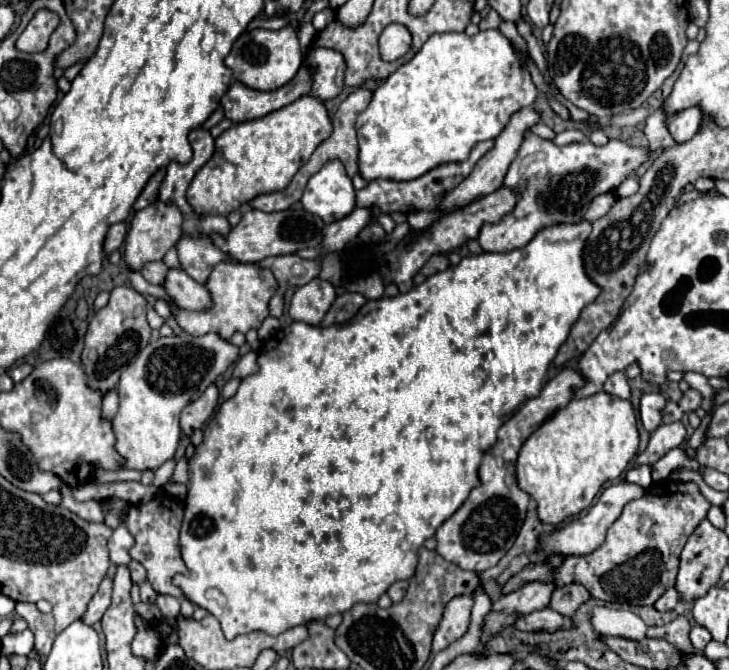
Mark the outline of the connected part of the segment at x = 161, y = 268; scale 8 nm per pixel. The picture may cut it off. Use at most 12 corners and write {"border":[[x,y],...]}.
{"border":[[162,261],[146,263],[140,271],[148,283],[164,285],[168,267]]}

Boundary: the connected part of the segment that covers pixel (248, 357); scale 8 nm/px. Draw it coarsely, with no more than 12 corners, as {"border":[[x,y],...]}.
{"border":[[248,351],[234,365],[234,377],[244,377],[258,371],[254,351]]}

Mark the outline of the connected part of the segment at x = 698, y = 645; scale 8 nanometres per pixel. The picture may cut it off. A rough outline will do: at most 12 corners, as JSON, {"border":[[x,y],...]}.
{"border":[[700,625],[690,631],[690,641],[694,649],[704,651],[712,641],[708,631]]}

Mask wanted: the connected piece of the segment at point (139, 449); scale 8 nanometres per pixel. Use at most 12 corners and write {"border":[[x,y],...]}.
{"border":[[216,333],[160,337],[126,367],[122,469],[158,469],[180,413],[238,359]]}

